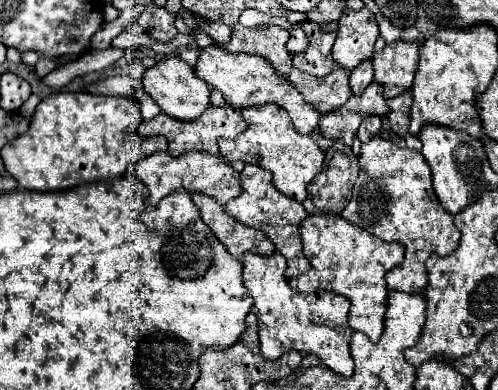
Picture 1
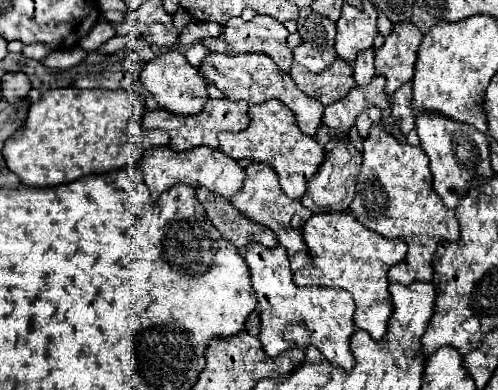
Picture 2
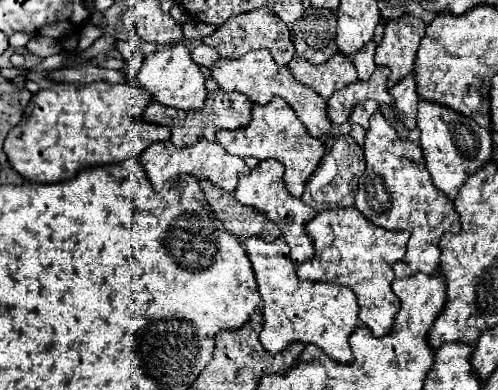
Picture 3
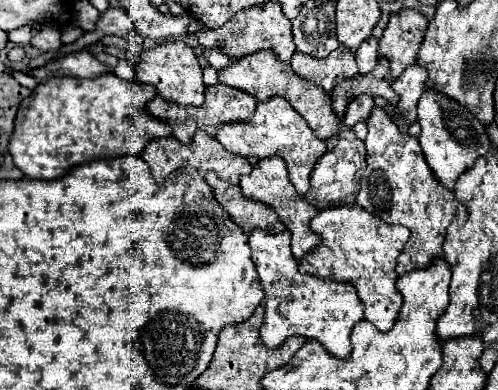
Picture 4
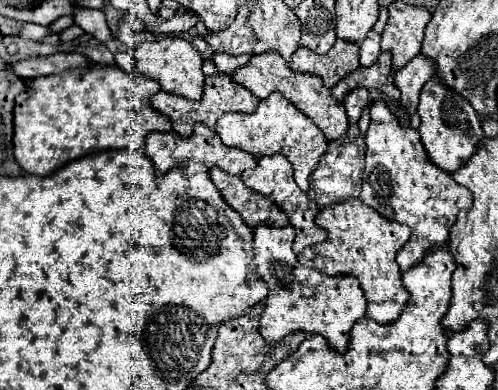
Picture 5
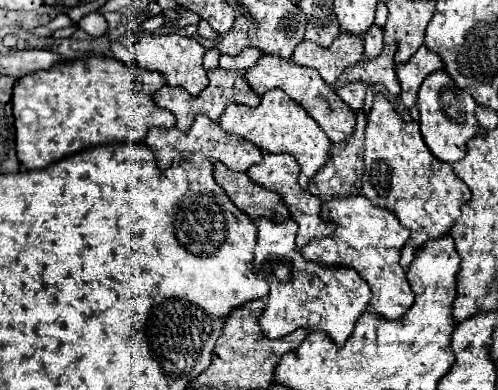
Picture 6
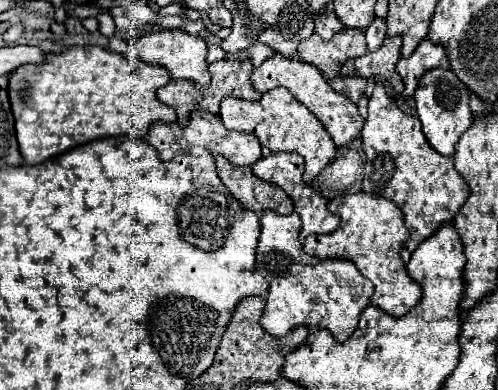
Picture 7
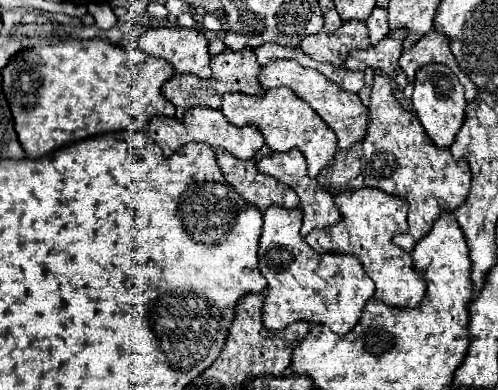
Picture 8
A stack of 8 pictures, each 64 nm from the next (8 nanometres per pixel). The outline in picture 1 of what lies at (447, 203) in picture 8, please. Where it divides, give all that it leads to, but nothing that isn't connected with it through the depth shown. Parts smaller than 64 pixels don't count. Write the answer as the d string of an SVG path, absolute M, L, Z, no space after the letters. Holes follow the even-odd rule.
M374 136L370 142L362 144L358 166L360 174L352 188L352 200L340 216L384 242L404 244L406 260L386 274L388 288L406 294L424 292L428 284L424 262L432 254L448 256L460 240L460 230L454 226L452 214L448 214L436 200L430 168L424 156L420 152L398 148L390 140Z

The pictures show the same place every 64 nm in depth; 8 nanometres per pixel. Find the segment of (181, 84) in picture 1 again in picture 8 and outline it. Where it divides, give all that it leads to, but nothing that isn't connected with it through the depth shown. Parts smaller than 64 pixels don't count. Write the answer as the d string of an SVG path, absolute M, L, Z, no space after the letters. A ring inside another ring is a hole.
M150 28L138 38L138 48L148 56L170 62L178 74L210 78L208 40L194 28Z

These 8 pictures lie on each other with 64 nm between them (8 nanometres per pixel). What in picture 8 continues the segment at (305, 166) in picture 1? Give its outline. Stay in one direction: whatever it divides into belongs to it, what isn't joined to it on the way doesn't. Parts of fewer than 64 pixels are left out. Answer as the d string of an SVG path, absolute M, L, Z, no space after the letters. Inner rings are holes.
M286 86L272 88L260 98L244 96L238 92L226 92L222 96L220 110L232 126L238 126L238 128L240 126L256 126L262 132L266 146L274 152L286 152L286 150L298 148L304 154L304 158L308 160L308 176L310 178L316 178L318 172L326 164L330 164L336 154L338 144L336 144L334 132L322 122L322 118L304 100L294 96L294 92Z

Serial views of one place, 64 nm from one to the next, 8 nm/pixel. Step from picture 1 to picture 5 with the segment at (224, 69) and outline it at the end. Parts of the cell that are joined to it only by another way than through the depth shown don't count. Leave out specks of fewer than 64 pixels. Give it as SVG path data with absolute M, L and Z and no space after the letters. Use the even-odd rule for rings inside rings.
M266 52L266 54L252 56L246 66L238 68L232 74L232 80L236 84L242 84L244 88L248 88L260 100L268 98L272 92L280 92L284 98L288 98L292 104L296 104L296 108L300 108L302 114L306 114L314 124L318 124L318 128L322 130L326 140L338 140L348 130L348 116L344 114L342 104L332 98L330 90L324 88L322 80L316 80L316 76L310 76L310 74L294 72L288 66L288 62L278 56L278 52Z

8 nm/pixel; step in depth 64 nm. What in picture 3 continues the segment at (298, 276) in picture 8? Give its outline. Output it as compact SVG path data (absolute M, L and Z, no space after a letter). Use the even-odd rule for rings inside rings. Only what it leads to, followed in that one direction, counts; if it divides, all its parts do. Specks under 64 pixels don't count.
M252 236L244 242L248 260L252 262L258 292L262 296L262 332L260 342L266 352L278 354L292 342L316 344L328 358L340 364L352 362L352 352L348 338L358 328L358 304L352 290L338 284L304 282L296 276L296 266L290 260L290 248L282 238L274 242L264 242Z

